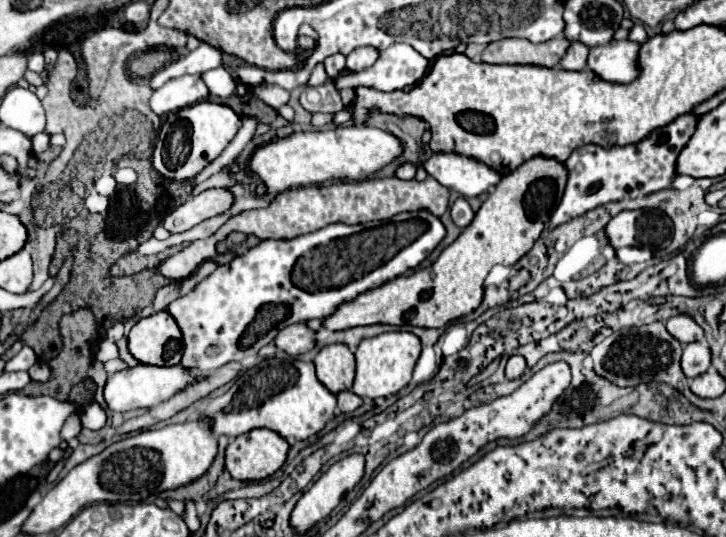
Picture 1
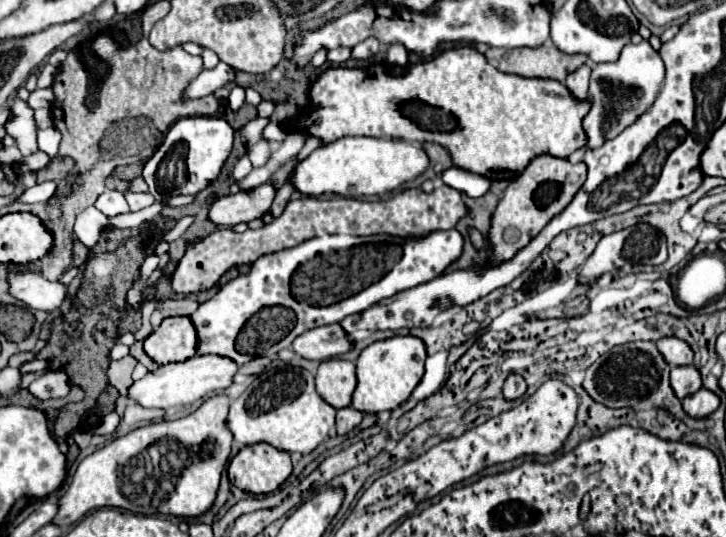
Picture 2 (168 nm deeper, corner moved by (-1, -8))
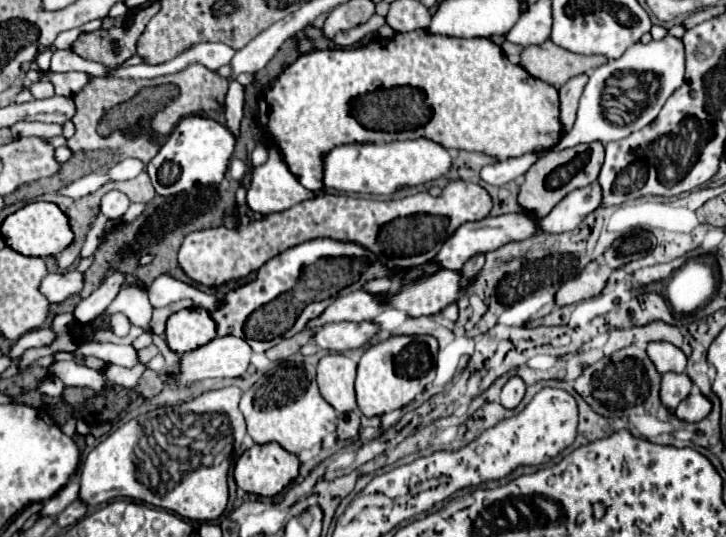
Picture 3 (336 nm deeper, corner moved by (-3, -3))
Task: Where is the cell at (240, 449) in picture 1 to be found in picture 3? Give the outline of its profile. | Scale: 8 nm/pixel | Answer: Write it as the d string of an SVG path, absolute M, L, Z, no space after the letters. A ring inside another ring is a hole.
M277 443L253 445L237 459L235 471L233 471L233 477L243 491L263 495L263 497L273 497L281 493L293 479L297 479L297 475L299 475L299 459Z

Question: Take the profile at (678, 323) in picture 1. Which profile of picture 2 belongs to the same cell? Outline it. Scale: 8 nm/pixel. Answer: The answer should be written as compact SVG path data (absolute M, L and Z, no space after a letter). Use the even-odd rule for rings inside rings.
M667 336L665 340L657 340L657 348L671 366L693 364L693 350L685 340L677 340L677 336Z

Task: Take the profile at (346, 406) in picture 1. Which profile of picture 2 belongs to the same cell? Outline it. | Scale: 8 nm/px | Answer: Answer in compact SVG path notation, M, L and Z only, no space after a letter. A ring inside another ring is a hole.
M353 406L337 410L337 434L351 432L361 422L361 418L363 418L363 414L357 412Z

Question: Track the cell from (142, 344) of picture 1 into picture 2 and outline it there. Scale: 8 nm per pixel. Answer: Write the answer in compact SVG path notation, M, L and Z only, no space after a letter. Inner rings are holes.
M187 316L165 318L143 342L145 354L157 364L185 362L195 356L195 346L197 334Z

